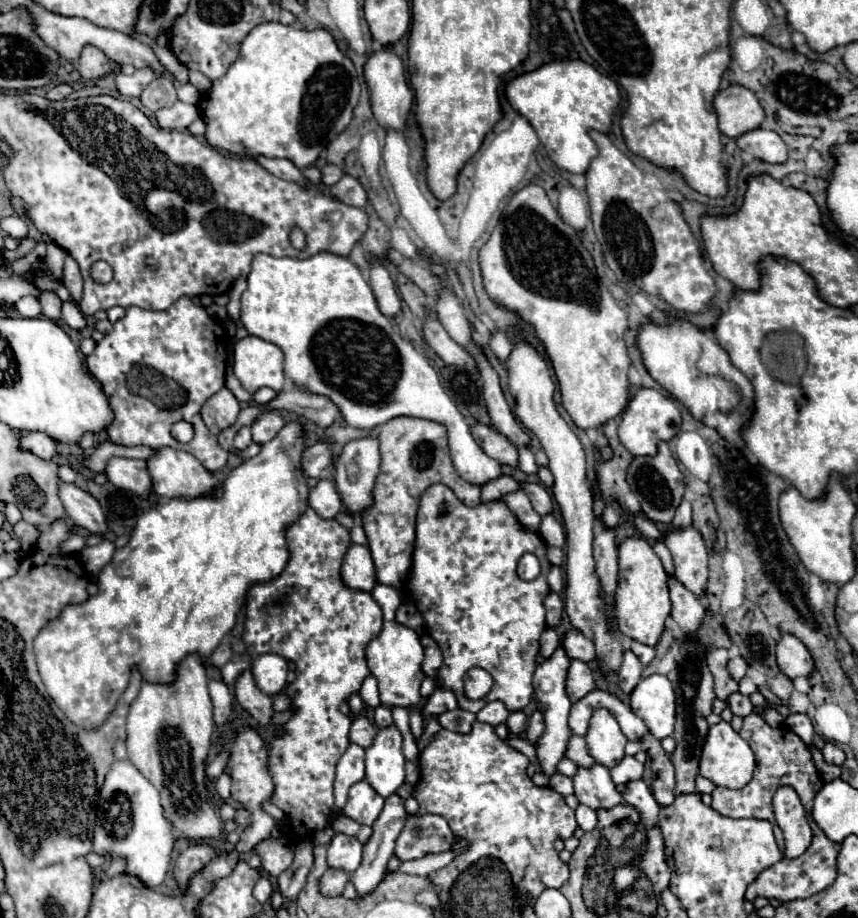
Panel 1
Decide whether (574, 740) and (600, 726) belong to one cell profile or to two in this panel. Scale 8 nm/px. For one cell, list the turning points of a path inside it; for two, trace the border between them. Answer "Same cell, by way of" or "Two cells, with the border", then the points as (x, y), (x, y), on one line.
Two cells, with the border (584, 736), (587, 751), (589, 752), (589, 755), (591, 755), (591, 757), (595, 759), (596, 764)

